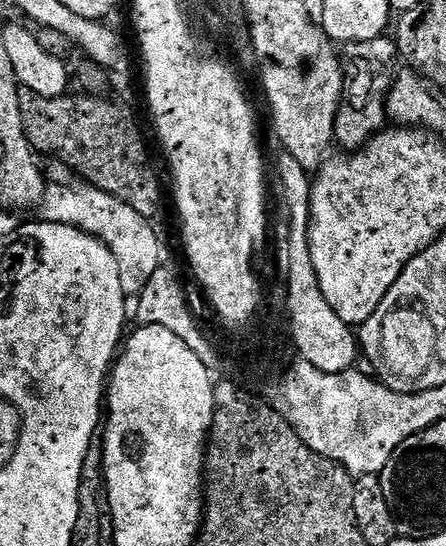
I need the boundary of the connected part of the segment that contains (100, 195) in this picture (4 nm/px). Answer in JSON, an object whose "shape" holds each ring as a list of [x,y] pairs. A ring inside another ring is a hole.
{"shape":[[[88,183],[76,184],[50,184],[46,188],[45,199],[39,206],[40,220],[59,223],[60,225],[74,225],[77,229],[81,229],[85,233],[90,233],[92,237],[100,239],[111,251],[111,255],[115,255],[115,259],[119,263],[121,282],[123,283],[125,294],[140,294],[141,289],[147,287],[151,275],[155,275],[155,271],[161,268],[163,264],[163,258],[161,258],[161,241],[157,238],[156,231],[153,230],[154,222],[150,218],[139,215],[139,211],[135,211],[127,203],[115,199],[107,191],[96,189],[95,186]]]}

